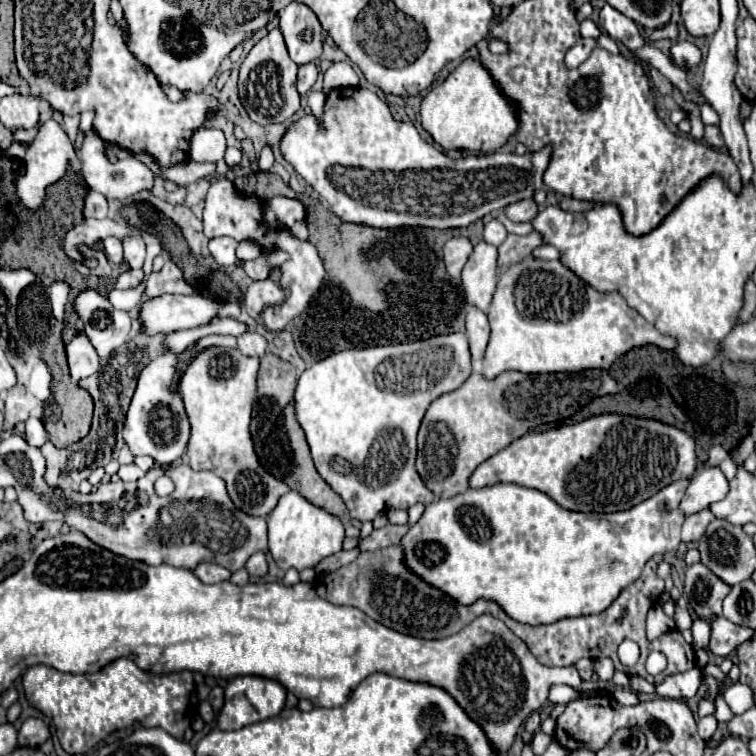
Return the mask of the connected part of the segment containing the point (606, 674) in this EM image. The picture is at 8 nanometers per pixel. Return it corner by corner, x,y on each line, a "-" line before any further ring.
609,657
595,659
595,673
599,675
599,679
609,681
613,677
613,661

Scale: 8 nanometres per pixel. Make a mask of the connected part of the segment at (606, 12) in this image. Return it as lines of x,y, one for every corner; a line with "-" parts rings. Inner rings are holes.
603,5
601,9
601,17
599,17
599,25
617,41
621,41
623,45
627,45
629,49
639,49
645,45
645,41
641,39
635,21
631,21
629,17
625,17
623,13
619,13
617,9
613,9
611,5

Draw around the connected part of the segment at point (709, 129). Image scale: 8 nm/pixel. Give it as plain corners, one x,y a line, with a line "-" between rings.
705,125
705,137
703,137
711,147
719,149
723,147
723,135
721,135
721,129
717,125

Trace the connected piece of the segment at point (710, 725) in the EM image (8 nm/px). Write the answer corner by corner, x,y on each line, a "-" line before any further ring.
713,715
709,717
703,717
703,719
697,719
697,727
699,727
699,735
707,741
713,737
713,733
717,731
717,719

